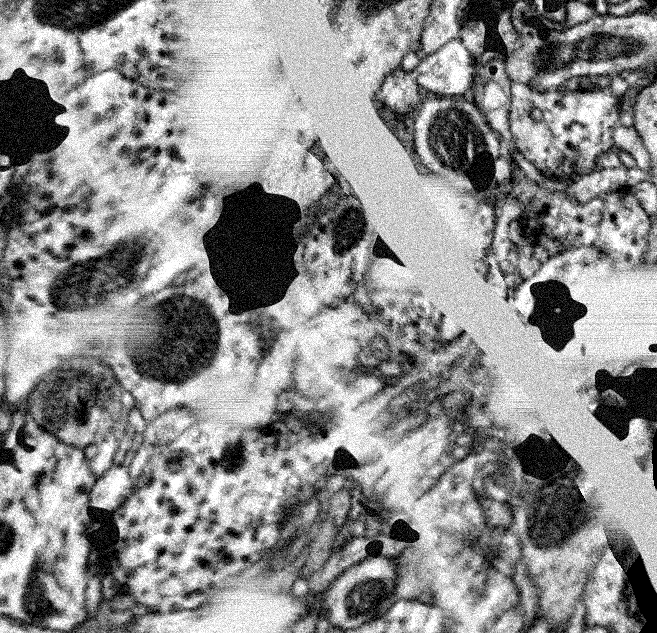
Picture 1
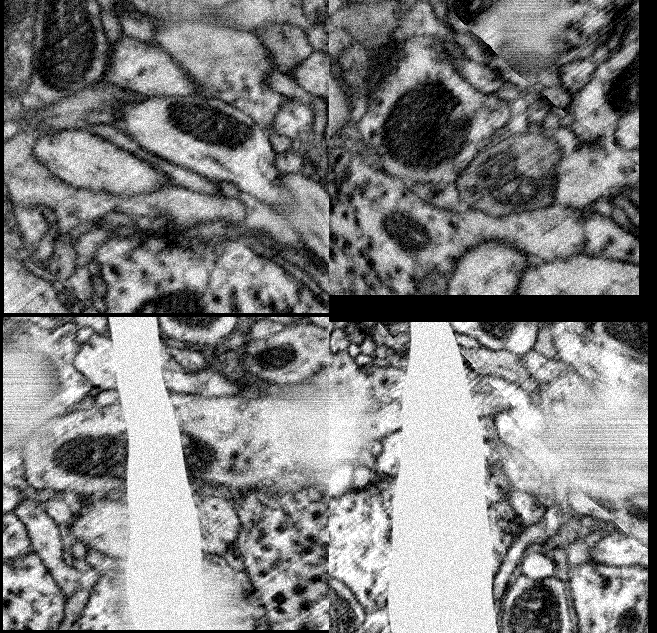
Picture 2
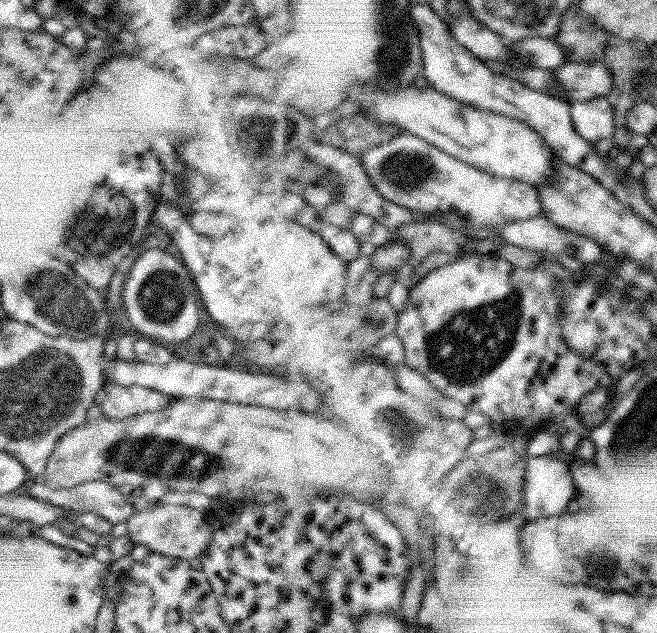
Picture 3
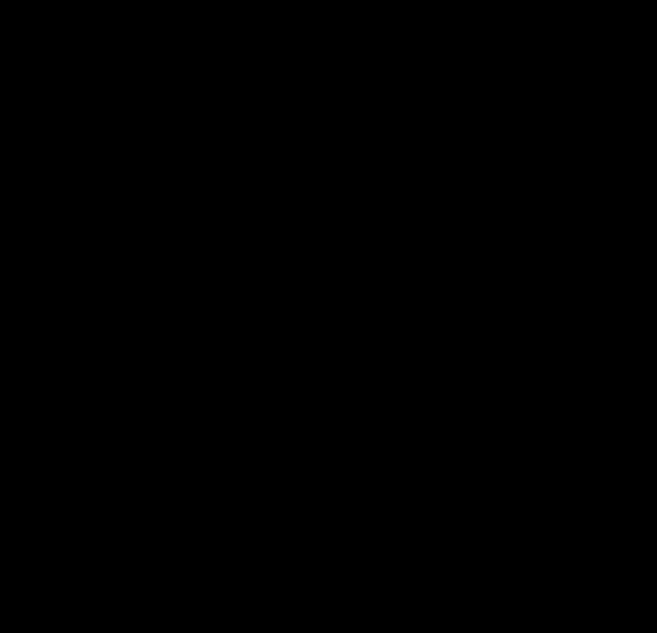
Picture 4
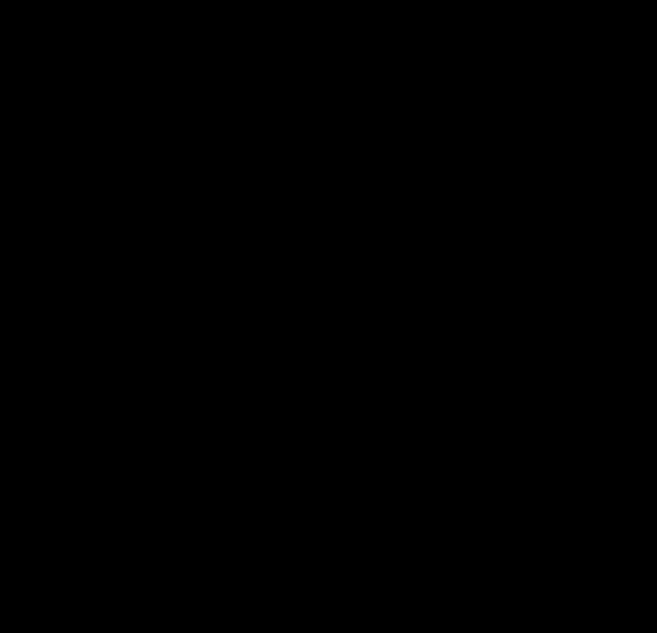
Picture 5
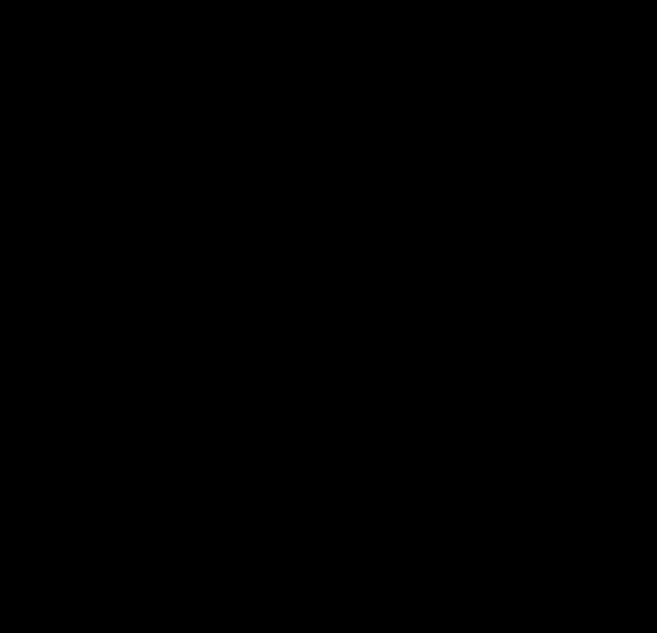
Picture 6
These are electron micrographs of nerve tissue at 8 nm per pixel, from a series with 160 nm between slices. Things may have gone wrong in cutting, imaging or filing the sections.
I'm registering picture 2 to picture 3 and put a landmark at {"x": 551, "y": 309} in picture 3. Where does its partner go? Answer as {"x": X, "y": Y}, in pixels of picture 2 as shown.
{"x": 244, "y": 297}

